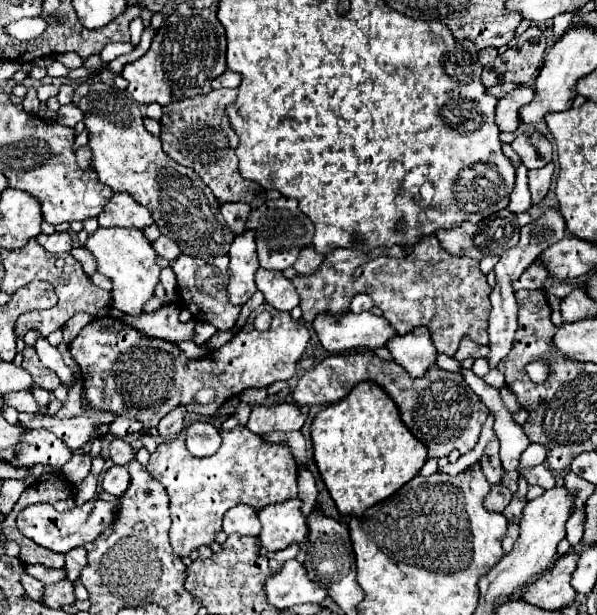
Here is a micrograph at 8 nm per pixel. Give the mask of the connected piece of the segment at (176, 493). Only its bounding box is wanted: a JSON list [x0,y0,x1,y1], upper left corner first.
[146,426,298,558]

